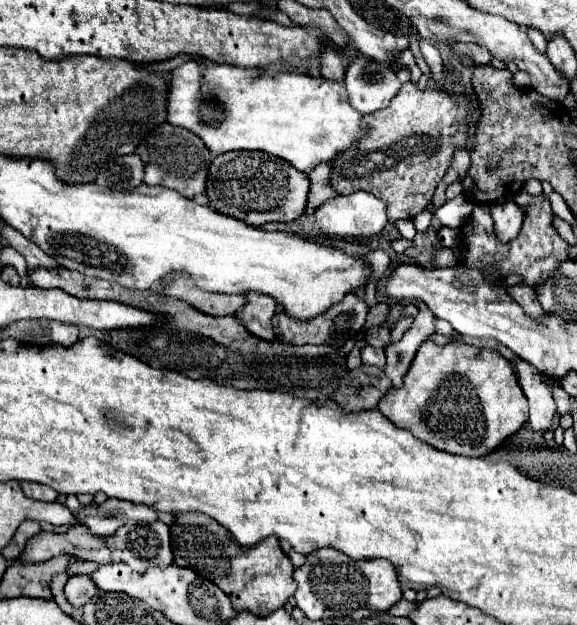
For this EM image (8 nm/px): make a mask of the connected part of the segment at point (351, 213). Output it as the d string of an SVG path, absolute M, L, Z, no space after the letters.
M367 192L337 196L315 212L317 224L327 236L375 236L387 226L385 202Z

